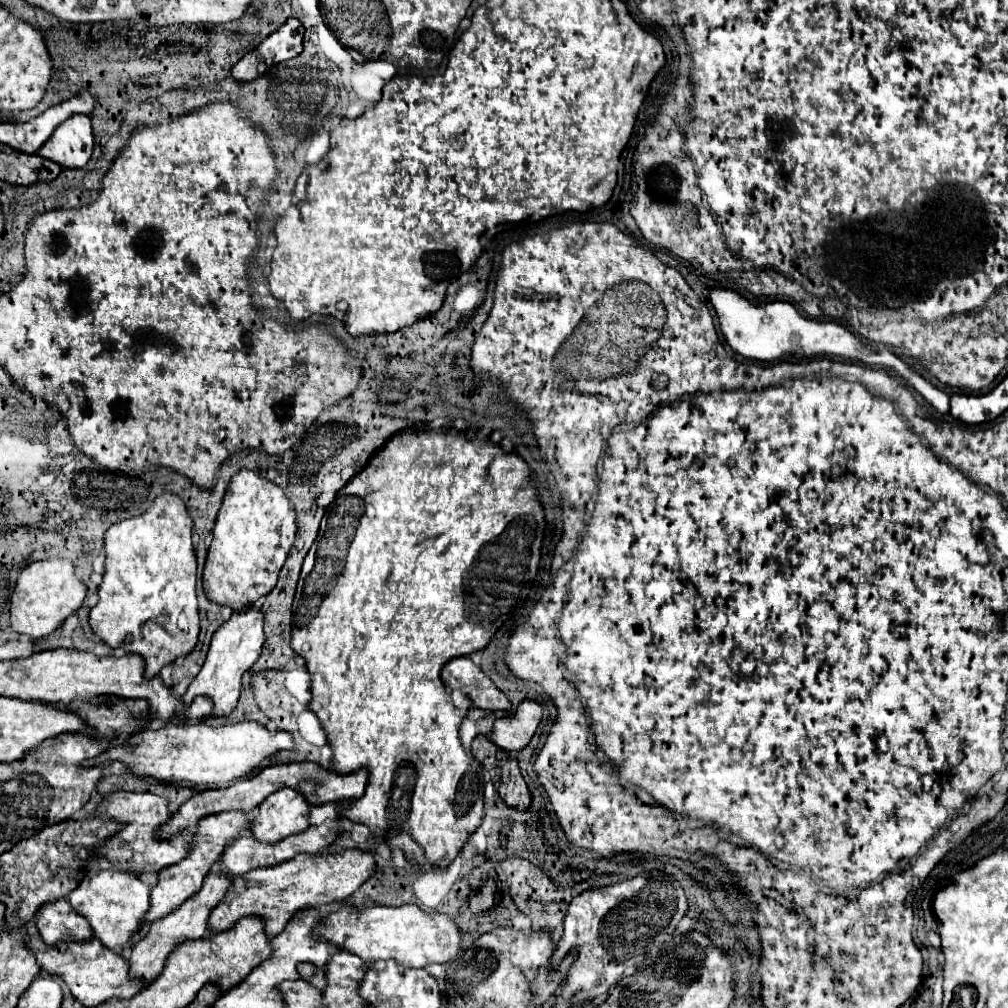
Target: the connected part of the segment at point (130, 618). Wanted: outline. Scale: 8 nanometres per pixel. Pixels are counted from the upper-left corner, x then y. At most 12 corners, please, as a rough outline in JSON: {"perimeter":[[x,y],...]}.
{"perimeter":[[165,491],[105,533],[89,623],[147,677],[197,645],[197,555]]}

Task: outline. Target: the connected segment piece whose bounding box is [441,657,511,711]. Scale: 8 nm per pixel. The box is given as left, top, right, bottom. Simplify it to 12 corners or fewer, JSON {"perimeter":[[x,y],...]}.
{"perimeter":[[471,657],[451,659],[441,679],[475,707],[509,711],[509,697]]}

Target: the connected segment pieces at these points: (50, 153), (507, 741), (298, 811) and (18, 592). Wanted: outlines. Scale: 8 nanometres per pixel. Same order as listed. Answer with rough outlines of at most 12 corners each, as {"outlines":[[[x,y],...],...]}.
{"outlines":[[[91,117],[63,121],[37,151],[61,167],[85,167],[93,151]],[[525,699],[511,719],[495,721],[491,741],[521,751],[535,735],[543,707]],[[283,787],[259,805],[251,831],[281,841],[309,827],[311,805]],[[69,559],[29,563],[11,595],[11,627],[33,641],[87,595]]]}

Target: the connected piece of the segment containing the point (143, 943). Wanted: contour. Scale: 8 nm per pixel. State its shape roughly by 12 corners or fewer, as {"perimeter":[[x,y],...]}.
{"perimeter":[[209,873],[179,909],[153,921],[131,949],[147,985],[167,957],[205,935],[233,879]]}

